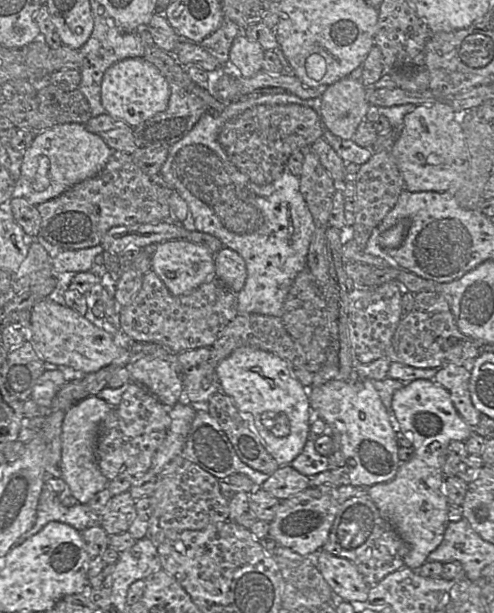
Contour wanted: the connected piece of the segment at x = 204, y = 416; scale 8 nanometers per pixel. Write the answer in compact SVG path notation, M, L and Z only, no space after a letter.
M205 407L196 409L196 415L187 435L182 455L218 480L224 480L232 474L241 473L248 476L256 486L261 486L270 475L252 469L241 461L227 435Z

